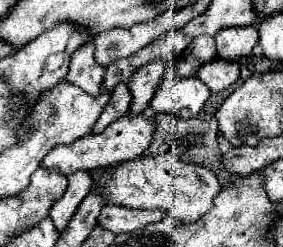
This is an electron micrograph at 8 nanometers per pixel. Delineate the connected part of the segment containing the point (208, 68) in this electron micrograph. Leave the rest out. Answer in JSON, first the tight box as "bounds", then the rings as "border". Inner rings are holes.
{"bounds":[198,58,240,92],"border":[[[216,58],[214,62],[206,62],[198,68],[198,78],[212,90],[212,92],[222,92],[230,84],[238,80],[240,74],[240,64],[238,62],[222,62]]]}

